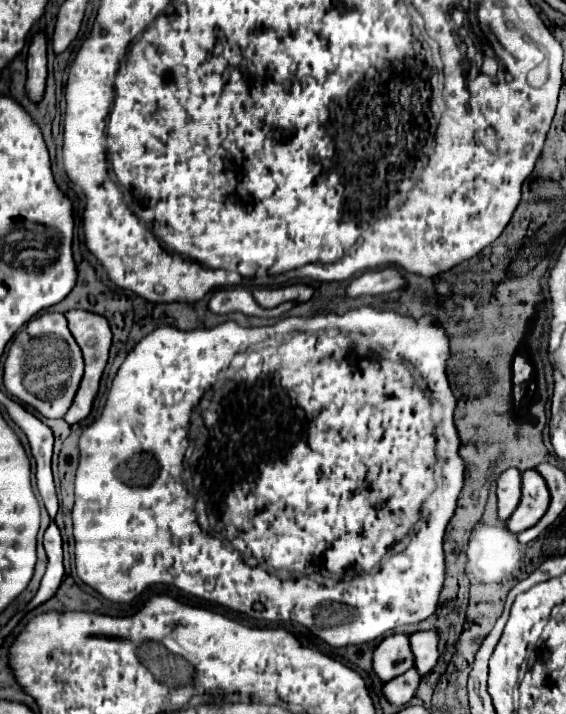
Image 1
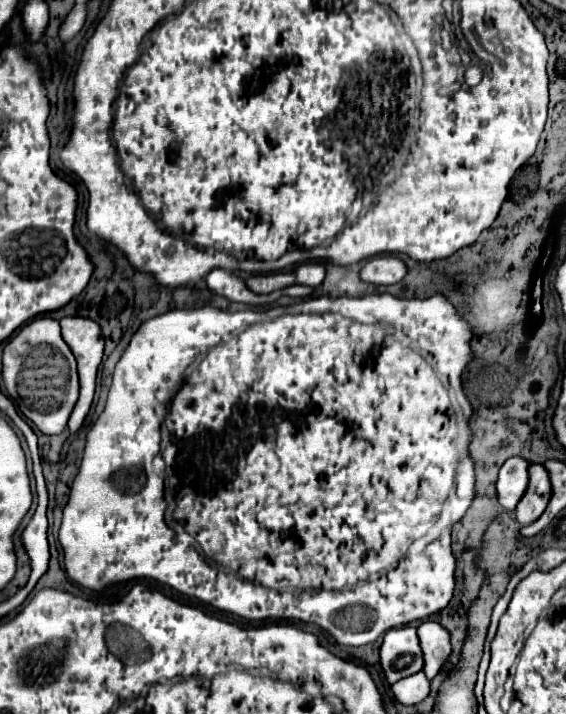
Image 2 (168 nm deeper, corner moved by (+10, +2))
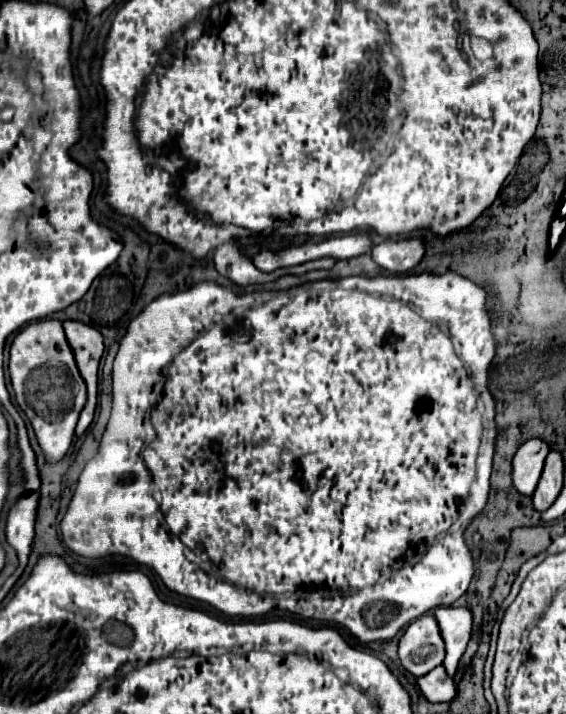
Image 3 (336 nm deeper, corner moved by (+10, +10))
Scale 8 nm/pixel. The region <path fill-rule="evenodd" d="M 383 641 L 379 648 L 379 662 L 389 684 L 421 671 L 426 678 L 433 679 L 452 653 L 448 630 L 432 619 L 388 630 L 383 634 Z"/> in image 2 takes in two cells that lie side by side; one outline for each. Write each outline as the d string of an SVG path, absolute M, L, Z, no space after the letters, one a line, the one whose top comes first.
M425 619L417 625L417 637L422 650L422 671L426 678L433 679L452 653L450 634L439 622Z
M417 623L388 630L379 648L379 662L389 684L422 671L423 656Z

